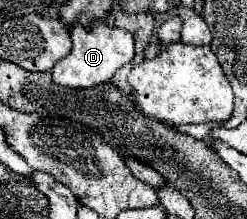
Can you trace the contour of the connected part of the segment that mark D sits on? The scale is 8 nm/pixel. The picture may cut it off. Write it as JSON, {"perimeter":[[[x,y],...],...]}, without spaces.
{"perimeter":[[[94,22],[88,30],[82,24],[74,24],[70,28],[70,38],[74,42],[70,54],[56,62],[52,68],[54,82],[66,88],[90,88],[104,84],[114,76],[118,68],[132,62],[134,58],[134,38],[120,28],[108,26],[106,22]]]}

